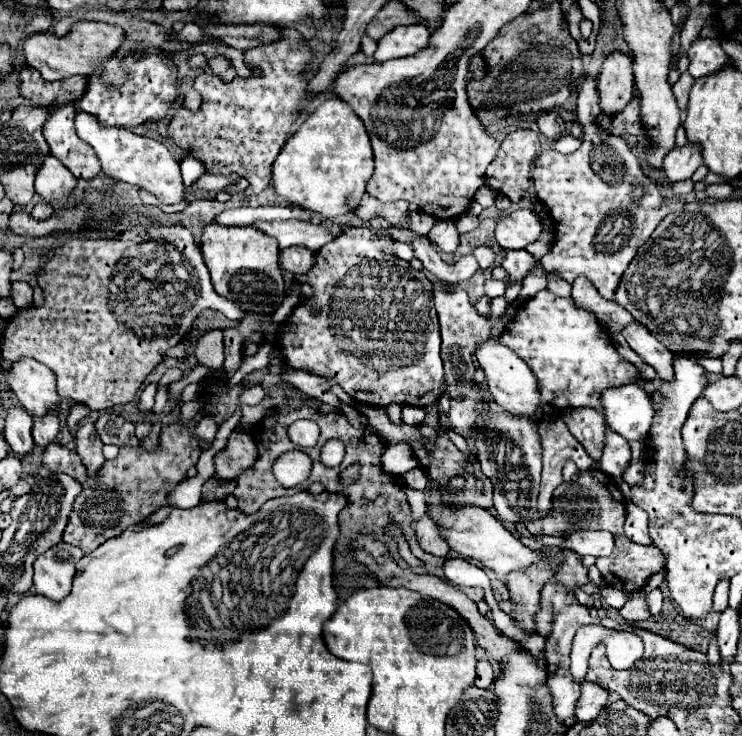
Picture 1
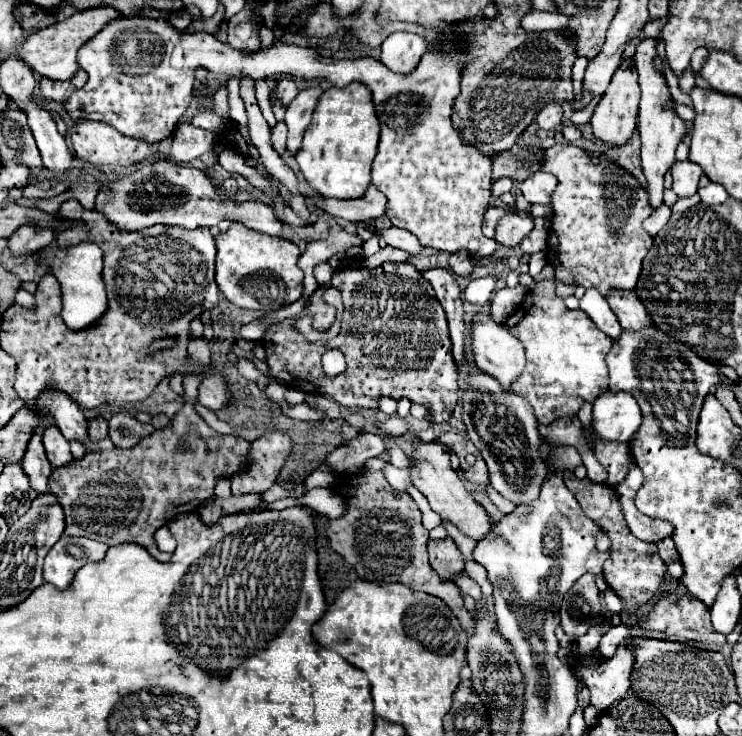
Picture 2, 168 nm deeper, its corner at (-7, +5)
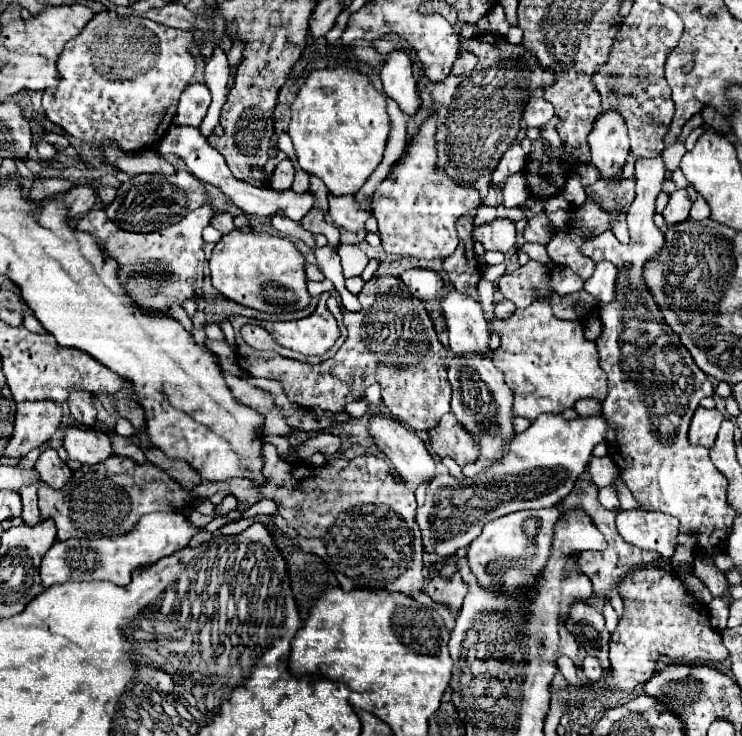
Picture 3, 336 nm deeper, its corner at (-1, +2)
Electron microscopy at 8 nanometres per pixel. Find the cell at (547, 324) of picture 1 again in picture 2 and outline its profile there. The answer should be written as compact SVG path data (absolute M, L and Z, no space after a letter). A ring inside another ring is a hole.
M540 281L534 291L524 297L524 303L504 323L504 327L520 339L526 351L526 367L512 389L528 399L534 407L538 423L550 425L552 421L576 415L582 403L594 403L608 389L606 355L612 339L602 333L592 319L580 309L562 311L562 299L556 295L556 281Z

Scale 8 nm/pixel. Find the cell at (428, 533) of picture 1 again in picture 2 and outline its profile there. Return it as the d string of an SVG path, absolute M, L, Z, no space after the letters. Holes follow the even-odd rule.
M450 537L440 541L430 539L428 553L430 553L430 567L440 575L440 579L454 581L460 573L464 573L464 557Z

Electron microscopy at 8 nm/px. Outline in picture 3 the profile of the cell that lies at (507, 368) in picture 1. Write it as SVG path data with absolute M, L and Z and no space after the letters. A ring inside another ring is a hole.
M452 292L442 298L442 312L450 334L450 350L454 354L492 354L488 346L490 330L480 302L472 300L470 296Z

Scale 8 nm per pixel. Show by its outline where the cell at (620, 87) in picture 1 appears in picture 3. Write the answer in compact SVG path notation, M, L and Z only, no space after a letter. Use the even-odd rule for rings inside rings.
M618 110L602 112L588 136L590 156L602 178L618 178L630 152L628 128Z

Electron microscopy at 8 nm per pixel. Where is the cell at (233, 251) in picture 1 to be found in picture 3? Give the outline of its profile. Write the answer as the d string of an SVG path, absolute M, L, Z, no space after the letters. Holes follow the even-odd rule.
M230 232L220 238L210 256L210 276L212 286L242 306L260 312L294 312L310 304L310 294L306 290L304 256L298 248L280 236L258 234L258 232Z

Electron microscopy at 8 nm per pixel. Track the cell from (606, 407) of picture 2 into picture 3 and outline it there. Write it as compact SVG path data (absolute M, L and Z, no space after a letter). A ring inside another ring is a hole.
M542 414L530 424L528 430L514 436L514 442L506 446L506 454L486 474L480 474L470 480L458 480L452 474L438 474L434 482L430 482L430 486L426 488L424 506L416 510L416 522L422 530L424 550L430 552L428 562L434 564L440 558L454 556L458 548L466 548L482 532L482 526L490 520L496 520L516 510L550 508L554 504L560 504L562 498L570 494L576 478L584 472L588 460L592 457L594 446L600 442L606 442L608 430L610 430L610 424L602 414L588 416L588 418L574 418L574 420L564 420L558 414Z

